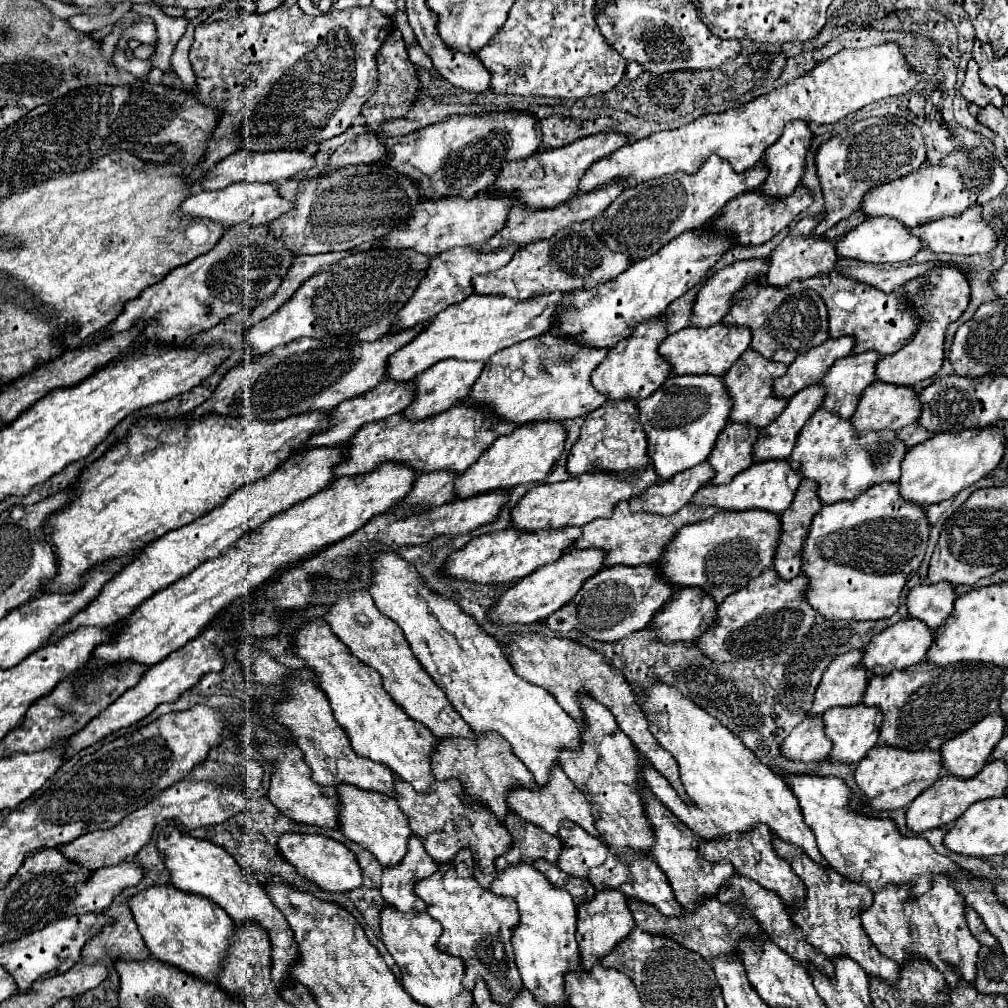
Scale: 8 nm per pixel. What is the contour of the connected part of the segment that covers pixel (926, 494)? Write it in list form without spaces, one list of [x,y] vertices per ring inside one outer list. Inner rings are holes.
[[[996,428],[964,430],[958,434],[936,434],[928,442],[914,446],[906,452],[904,470],[898,480],[900,496],[918,506],[938,504],[956,496],[966,486],[988,476],[1004,454],[1004,436]]]

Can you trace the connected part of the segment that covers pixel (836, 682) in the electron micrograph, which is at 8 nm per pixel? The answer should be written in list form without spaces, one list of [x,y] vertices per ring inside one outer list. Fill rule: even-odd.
[[[854,650],[832,660],[816,688],[808,716],[822,716],[832,706],[858,706],[862,702],[868,678],[860,658],[862,652]]]

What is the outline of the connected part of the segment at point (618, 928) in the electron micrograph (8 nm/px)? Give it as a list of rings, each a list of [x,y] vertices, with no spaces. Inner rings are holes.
[[[602,890],[594,896],[592,902],[580,904],[576,940],[580,946],[584,970],[590,970],[594,966],[594,962],[600,962],[604,956],[608,956],[614,950],[614,946],[618,946],[620,940],[624,940],[632,932],[634,926],[636,926],[636,922],[632,918],[632,912],[628,910],[624,894],[620,894],[616,890]]]

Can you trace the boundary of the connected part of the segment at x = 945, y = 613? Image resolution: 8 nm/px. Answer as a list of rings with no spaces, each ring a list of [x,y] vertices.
[[[948,582],[914,586],[906,598],[908,616],[922,620],[928,624],[928,628],[936,630],[952,614],[954,600],[954,588]]]

